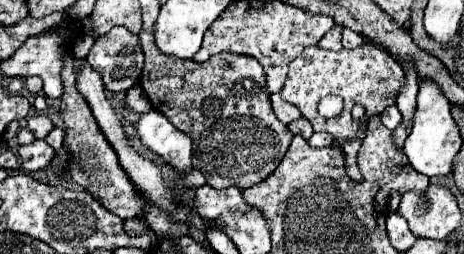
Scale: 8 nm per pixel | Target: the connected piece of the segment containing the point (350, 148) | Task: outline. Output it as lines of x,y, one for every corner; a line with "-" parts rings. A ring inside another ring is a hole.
364,126
359,130
358,137
347,141
343,147
344,152
346,152
346,172
350,174
352,180
358,180
358,182
362,180
362,174
360,174
360,170
356,168
356,152
359,151
366,133
367,127

